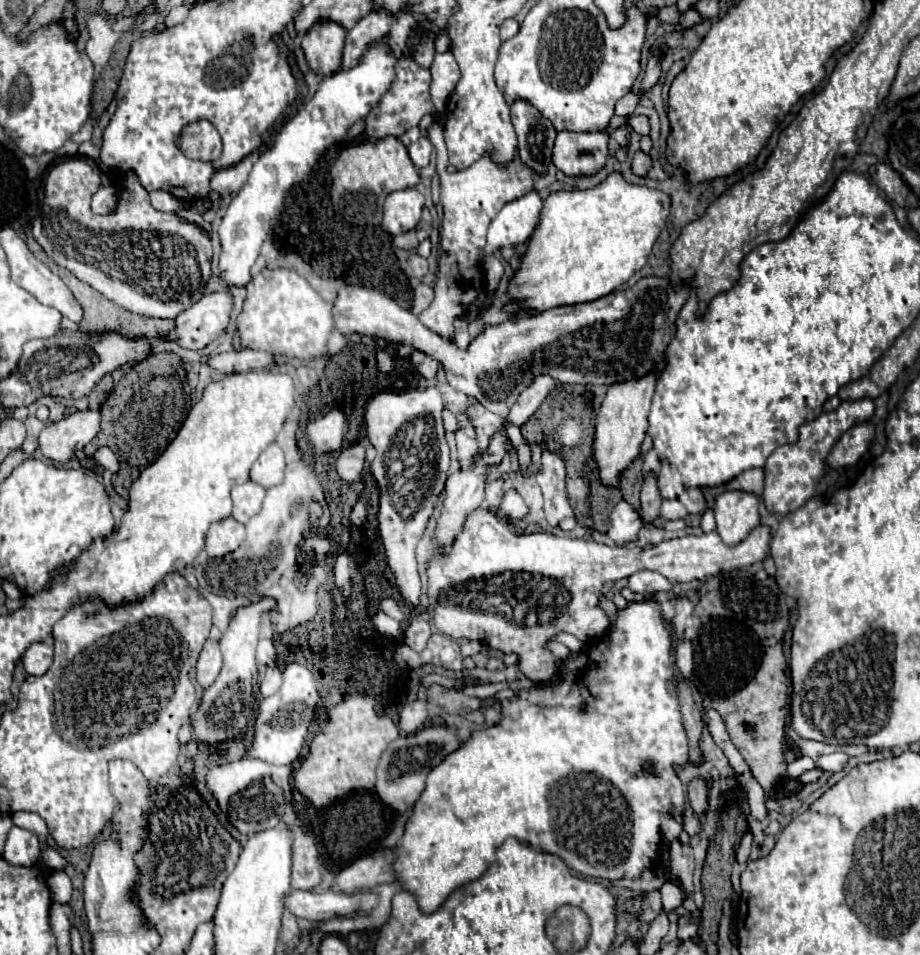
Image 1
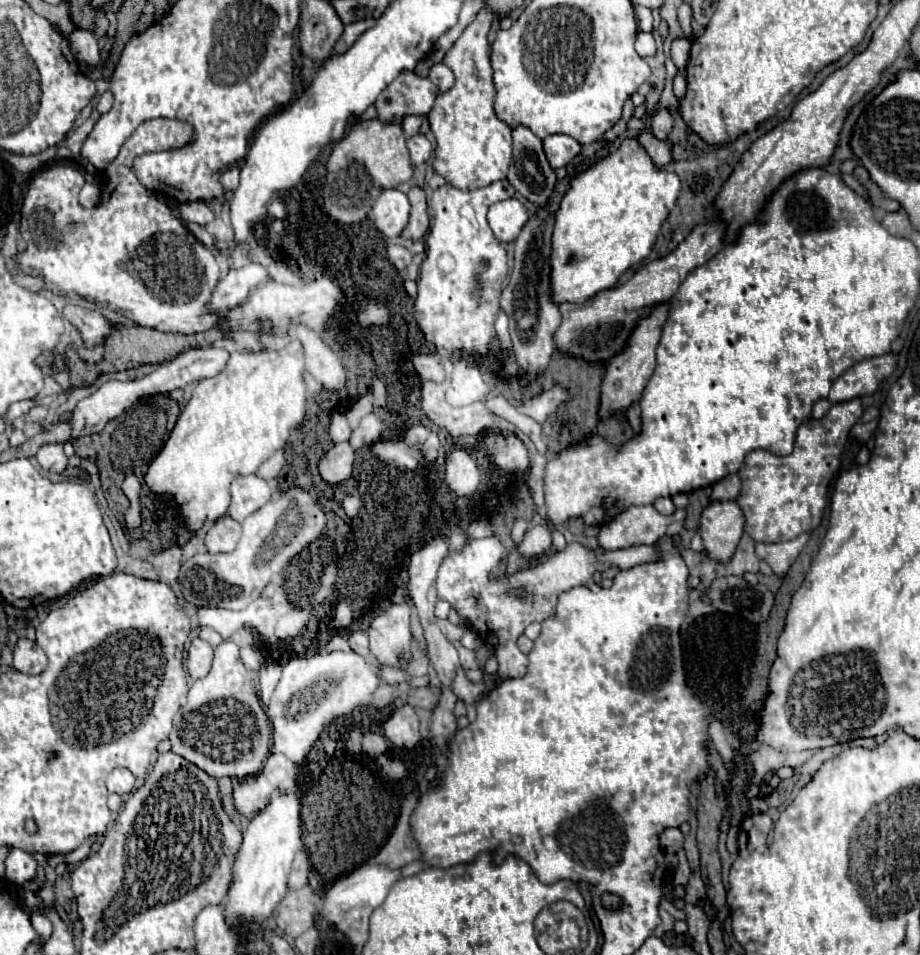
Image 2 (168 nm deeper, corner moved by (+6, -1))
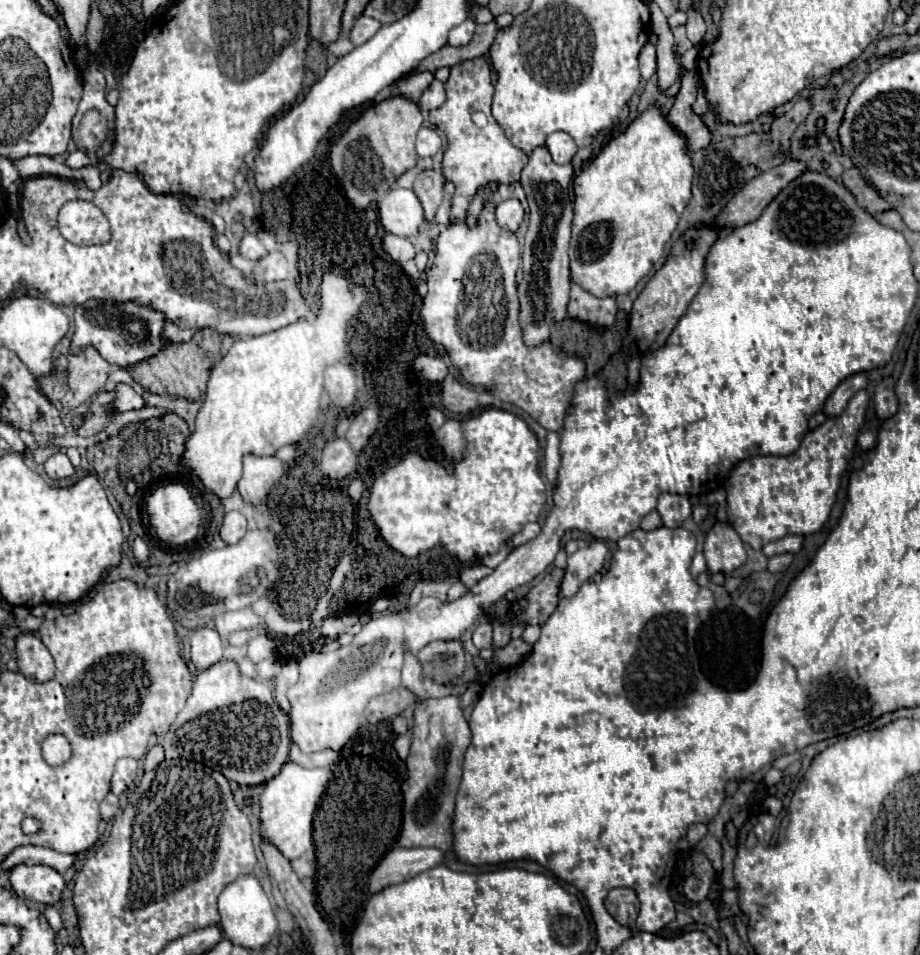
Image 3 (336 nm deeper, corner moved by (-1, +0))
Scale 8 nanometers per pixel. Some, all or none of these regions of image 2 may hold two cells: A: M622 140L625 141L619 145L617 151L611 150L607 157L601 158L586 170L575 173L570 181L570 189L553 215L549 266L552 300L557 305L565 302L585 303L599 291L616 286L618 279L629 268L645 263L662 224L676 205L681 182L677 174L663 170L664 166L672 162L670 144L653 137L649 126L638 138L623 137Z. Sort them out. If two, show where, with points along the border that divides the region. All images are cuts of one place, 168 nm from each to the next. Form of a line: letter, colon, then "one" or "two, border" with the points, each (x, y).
A: two, border (638, 138), (638, 143), (650, 159), (662, 169)

